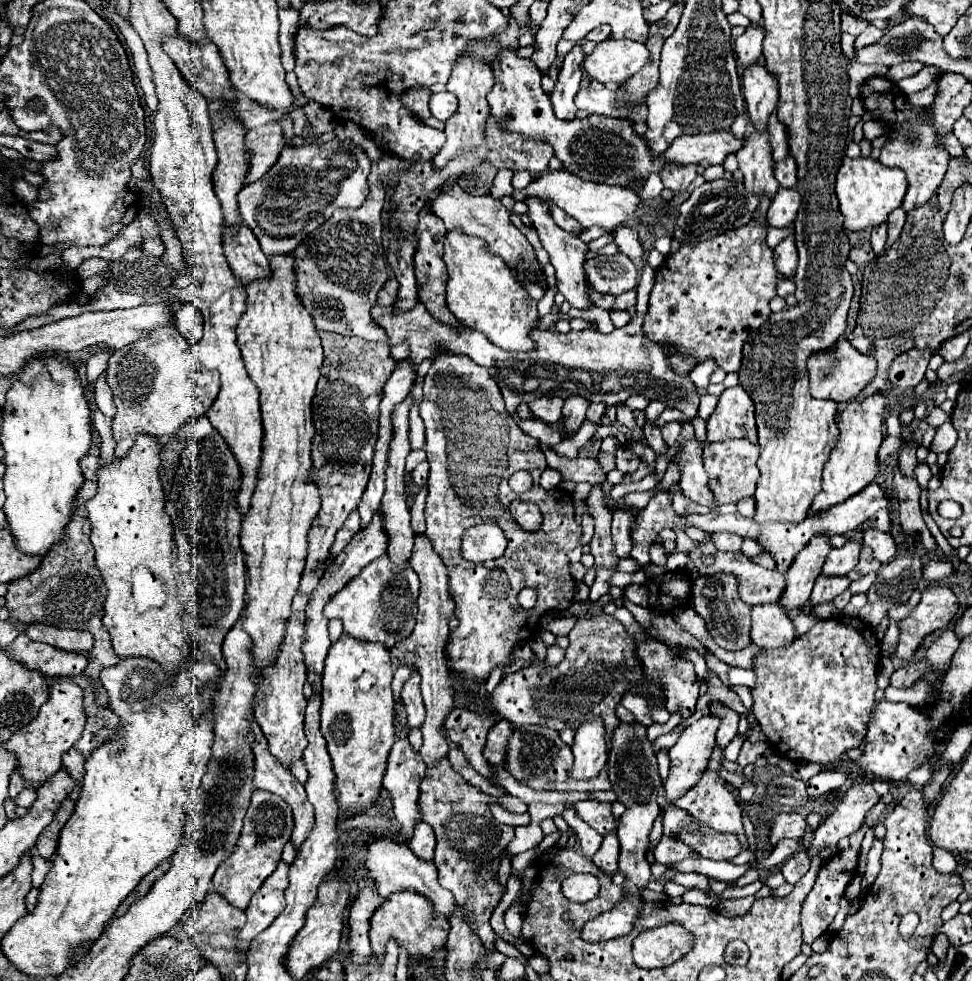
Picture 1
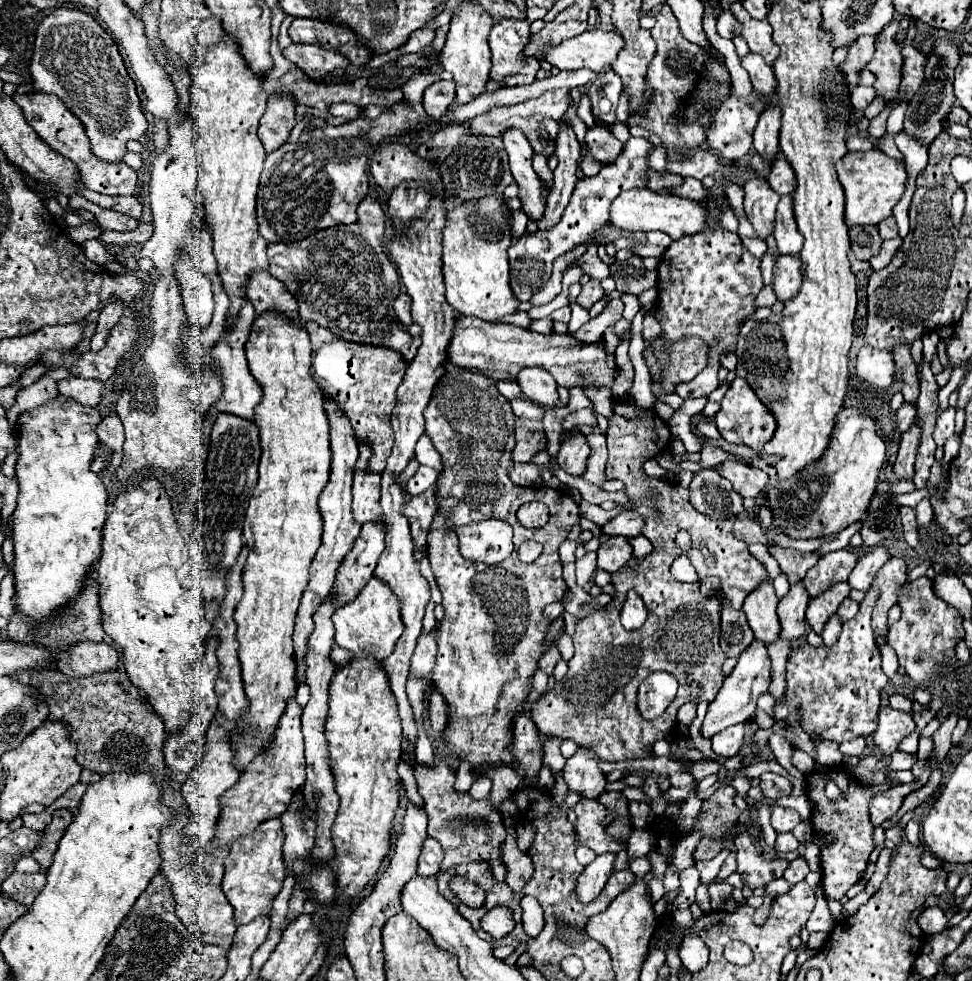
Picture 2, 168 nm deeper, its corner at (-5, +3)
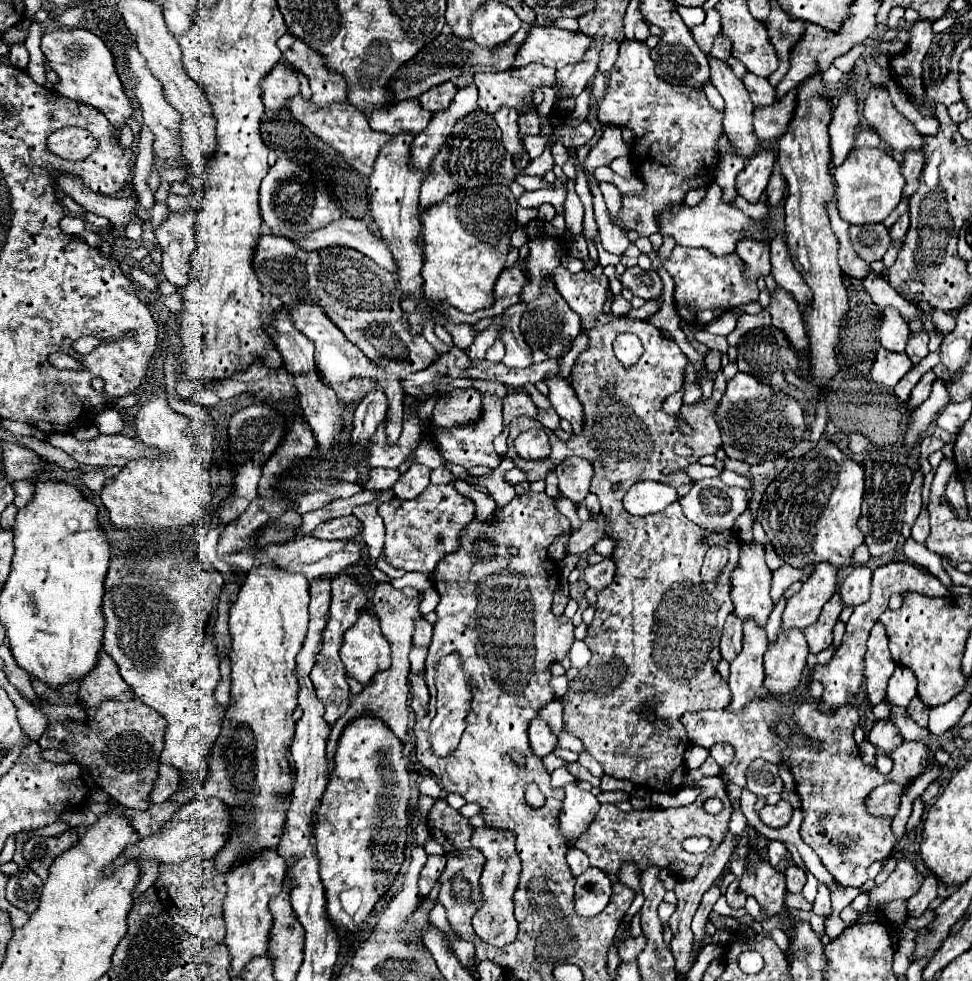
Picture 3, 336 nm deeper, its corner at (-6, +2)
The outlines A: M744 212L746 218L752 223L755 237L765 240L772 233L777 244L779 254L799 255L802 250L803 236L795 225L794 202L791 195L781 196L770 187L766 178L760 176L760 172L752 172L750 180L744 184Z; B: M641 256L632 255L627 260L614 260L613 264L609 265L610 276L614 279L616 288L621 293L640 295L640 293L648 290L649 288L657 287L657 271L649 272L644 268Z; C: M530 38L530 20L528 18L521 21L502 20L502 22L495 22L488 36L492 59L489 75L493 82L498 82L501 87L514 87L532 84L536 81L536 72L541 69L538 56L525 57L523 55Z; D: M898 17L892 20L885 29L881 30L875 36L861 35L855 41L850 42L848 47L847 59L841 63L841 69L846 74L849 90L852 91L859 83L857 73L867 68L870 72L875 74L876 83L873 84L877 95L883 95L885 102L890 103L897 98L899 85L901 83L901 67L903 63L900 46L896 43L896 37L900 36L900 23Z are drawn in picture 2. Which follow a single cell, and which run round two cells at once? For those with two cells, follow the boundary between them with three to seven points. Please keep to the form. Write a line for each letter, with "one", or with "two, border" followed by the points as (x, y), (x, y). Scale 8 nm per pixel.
A: two, border (781, 196), (775, 209), (773, 232)
B: one
C: one
D: two, border (875, 37), (874, 50), (865, 67)

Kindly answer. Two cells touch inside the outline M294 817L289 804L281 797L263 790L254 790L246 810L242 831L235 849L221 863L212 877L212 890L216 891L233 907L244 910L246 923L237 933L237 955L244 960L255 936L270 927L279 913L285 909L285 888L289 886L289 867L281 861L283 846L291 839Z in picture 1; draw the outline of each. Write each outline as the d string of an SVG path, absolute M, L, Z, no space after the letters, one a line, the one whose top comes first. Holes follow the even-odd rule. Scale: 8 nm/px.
M254 790L243 818L239 840L231 856L215 870L212 890L224 897L233 907L246 910L255 892L277 869L283 846L291 839L293 829L294 817L289 804L285 804L277 795Z
M280 860L277 869L264 881L264 885L253 895L249 906L244 910L246 923L237 933L237 955L244 960L250 943L255 936L270 927L279 913L285 909L285 888L289 886L289 867Z

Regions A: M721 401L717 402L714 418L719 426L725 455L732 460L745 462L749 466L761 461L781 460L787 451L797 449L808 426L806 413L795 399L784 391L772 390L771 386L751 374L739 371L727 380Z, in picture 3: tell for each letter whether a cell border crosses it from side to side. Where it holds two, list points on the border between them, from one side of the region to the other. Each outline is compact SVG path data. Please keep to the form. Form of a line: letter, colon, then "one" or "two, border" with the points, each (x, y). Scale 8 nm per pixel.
A: one

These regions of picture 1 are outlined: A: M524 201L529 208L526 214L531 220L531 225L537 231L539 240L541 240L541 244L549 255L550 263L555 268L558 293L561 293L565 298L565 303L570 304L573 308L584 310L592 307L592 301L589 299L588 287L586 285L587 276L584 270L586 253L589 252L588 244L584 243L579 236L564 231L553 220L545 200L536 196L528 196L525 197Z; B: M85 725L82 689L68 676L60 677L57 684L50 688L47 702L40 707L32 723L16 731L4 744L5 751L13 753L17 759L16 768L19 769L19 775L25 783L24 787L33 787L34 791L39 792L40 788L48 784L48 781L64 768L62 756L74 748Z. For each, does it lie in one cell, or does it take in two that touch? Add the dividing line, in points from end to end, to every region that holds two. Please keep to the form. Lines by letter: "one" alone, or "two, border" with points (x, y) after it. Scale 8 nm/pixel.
A: one
B: one

